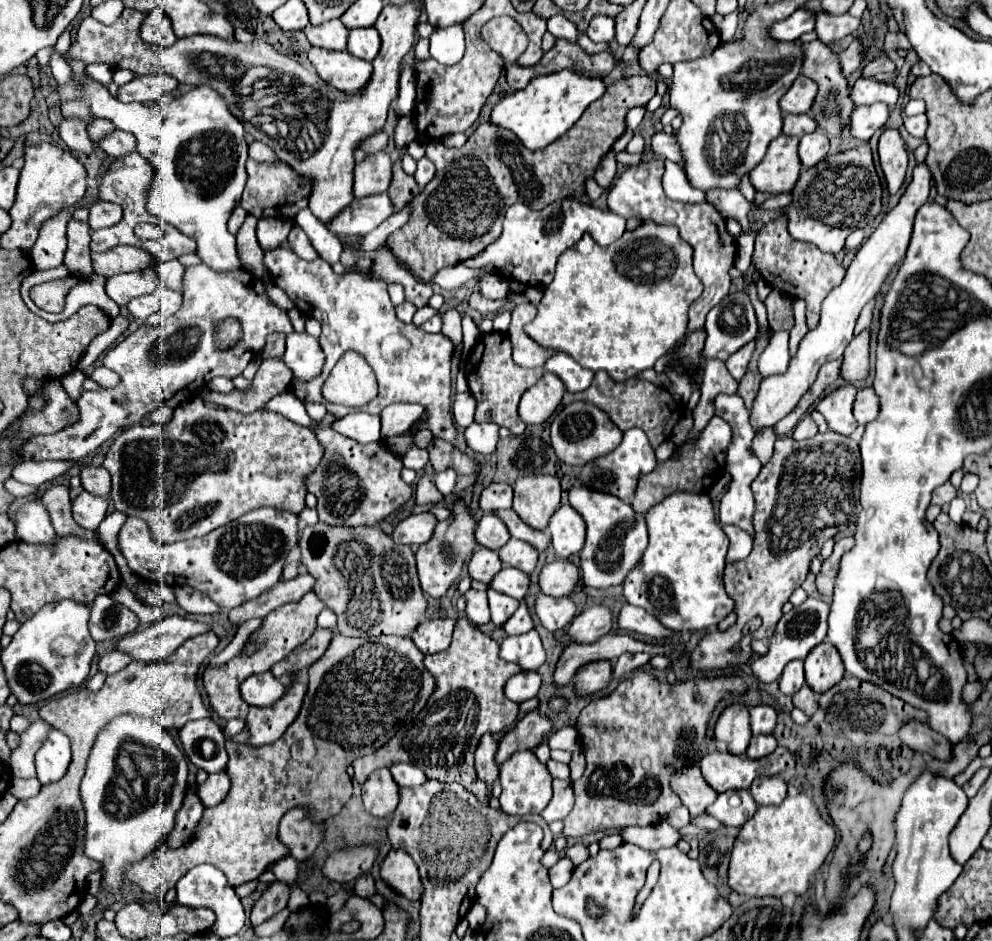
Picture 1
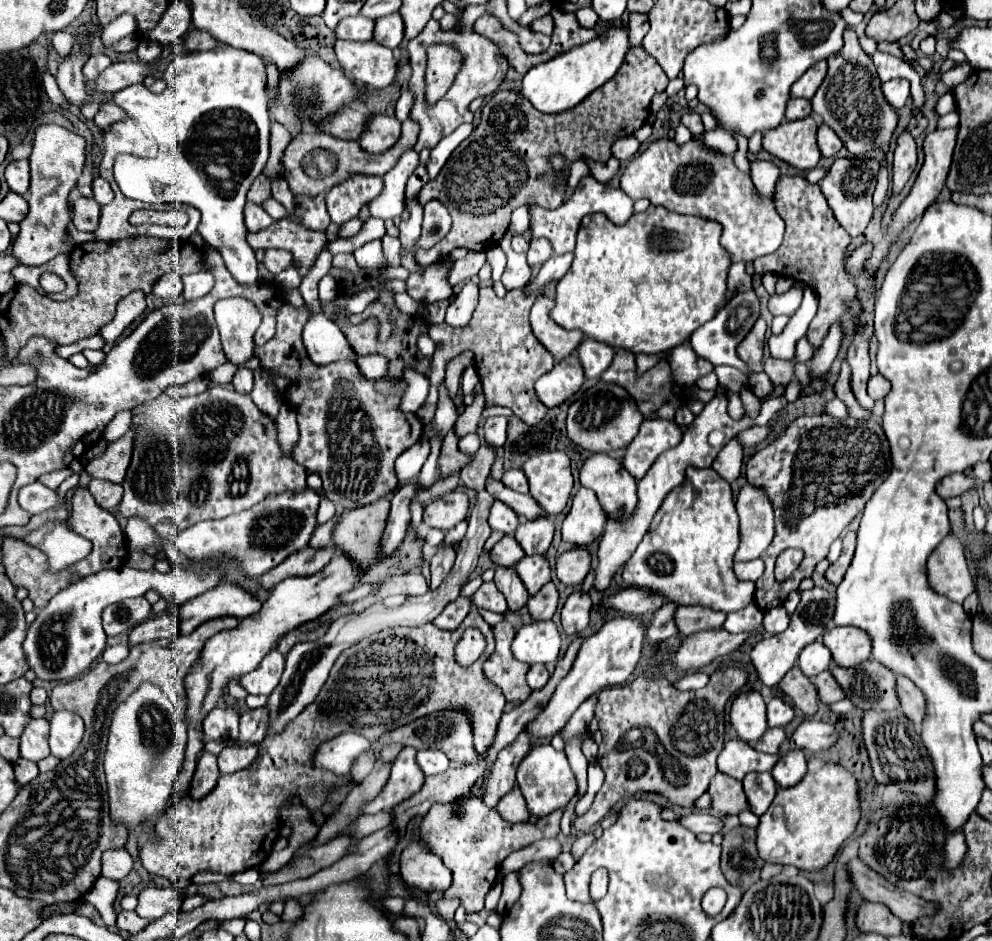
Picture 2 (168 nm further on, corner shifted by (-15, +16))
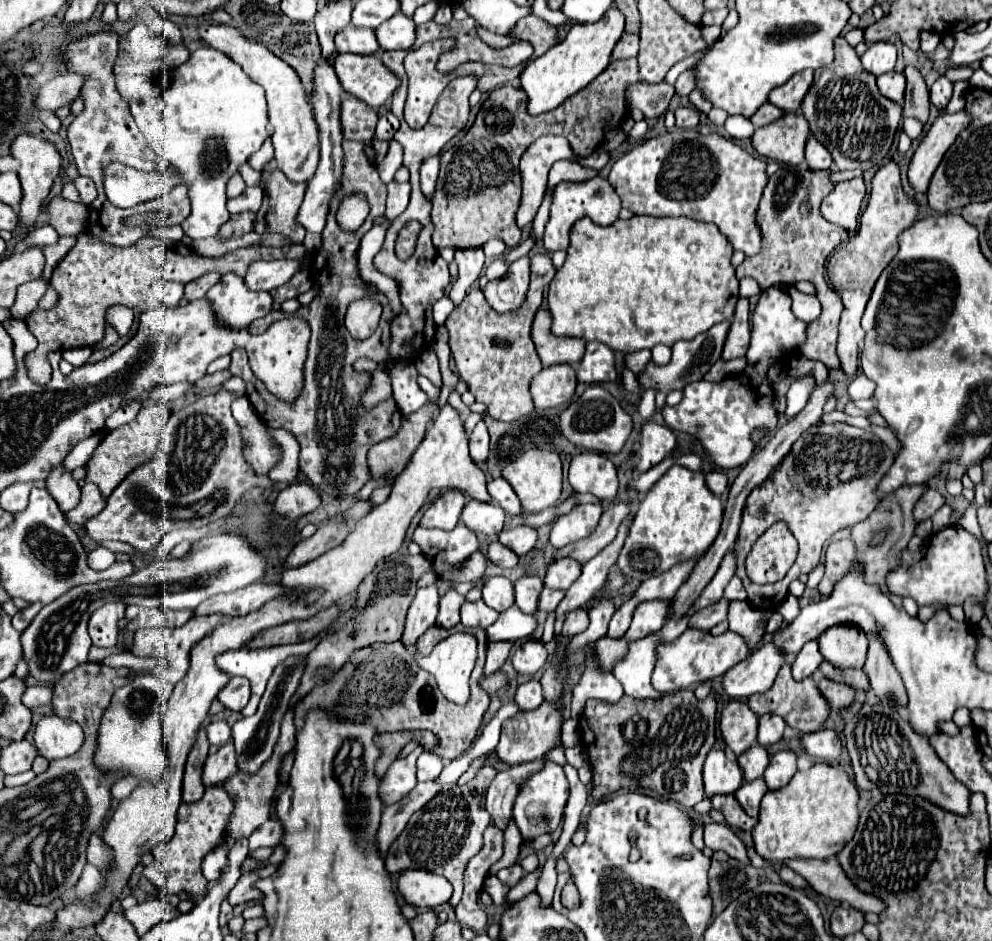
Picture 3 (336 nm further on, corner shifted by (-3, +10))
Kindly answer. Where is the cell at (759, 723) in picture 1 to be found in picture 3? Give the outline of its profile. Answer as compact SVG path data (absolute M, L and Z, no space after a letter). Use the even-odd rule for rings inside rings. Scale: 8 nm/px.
M764 714L760 718L760 726L758 726L758 744L764 748L770 744L776 744L782 738L784 728L786 728L786 722L780 716Z

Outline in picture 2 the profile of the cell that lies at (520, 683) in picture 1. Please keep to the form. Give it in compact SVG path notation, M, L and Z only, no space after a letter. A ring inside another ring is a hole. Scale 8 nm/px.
M532 664L530 670L528 670L528 674L526 674L526 680L528 680L528 684L530 684L532 690L546 686L548 678L550 678L550 672L548 672L548 668L544 664Z

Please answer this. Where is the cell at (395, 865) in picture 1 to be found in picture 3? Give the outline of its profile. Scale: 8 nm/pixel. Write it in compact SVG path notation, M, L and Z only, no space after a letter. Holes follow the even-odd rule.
M406 870L400 874L398 890L408 904L418 908L436 908L452 896L452 884L446 878L424 870Z

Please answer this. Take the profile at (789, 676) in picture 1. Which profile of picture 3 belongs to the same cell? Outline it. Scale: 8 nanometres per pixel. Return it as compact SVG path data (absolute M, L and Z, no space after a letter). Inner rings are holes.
M812 640L808 644L804 644L804 648L798 652L798 656L792 662L792 676L794 680L804 680L808 676L812 676L812 672L820 666L822 662L822 654L818 650L818 640Z

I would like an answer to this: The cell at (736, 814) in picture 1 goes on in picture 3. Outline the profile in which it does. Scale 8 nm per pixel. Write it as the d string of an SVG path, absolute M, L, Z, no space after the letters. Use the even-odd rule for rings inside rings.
M758 778L754 782L744 782L740 786L740 790L734 792L734 796L742 804L742 808L746 810L746 814L756 818L758 816L758 808L760 808L760 800L766 794L766 790L768 790L766 782L762 778Z

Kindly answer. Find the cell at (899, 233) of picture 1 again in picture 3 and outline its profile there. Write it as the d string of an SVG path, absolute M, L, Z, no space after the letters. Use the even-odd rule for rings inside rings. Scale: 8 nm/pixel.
M960 110L956 114L942 114L934 120L928 134L922 138L912 156L908 178L916 192L926 192L934 170L938 168L946 150L954 144L956 136L970 124L970 114Z

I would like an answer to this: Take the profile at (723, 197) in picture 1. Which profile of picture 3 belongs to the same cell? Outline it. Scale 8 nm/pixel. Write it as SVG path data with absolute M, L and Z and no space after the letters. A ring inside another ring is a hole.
M680 106L676 110L676 126L682 128L682 130L688 130L688 128L696 128L700 122L700 112L692 106Z

